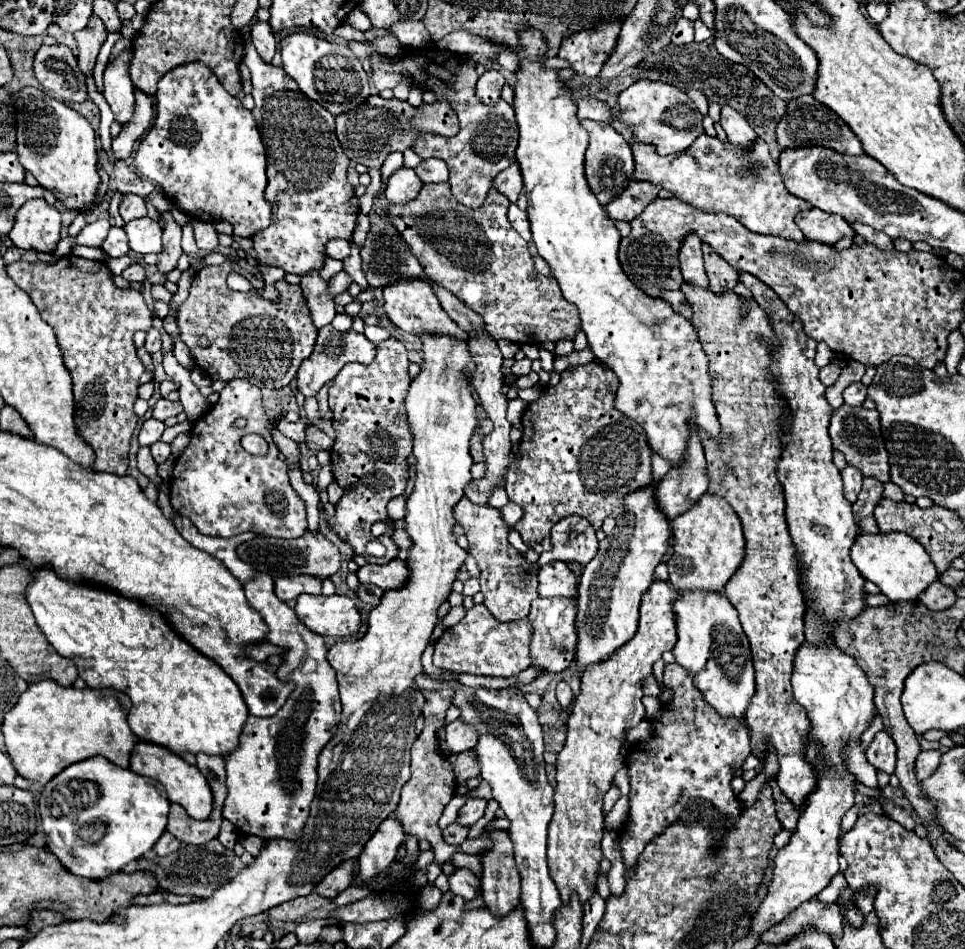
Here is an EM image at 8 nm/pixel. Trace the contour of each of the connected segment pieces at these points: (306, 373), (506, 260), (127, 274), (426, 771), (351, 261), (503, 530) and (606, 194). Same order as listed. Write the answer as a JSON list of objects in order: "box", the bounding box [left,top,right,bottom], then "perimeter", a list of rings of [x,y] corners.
[{"box":[296,325,376,397],"perimeter":[[[326,325],[318,331],[318,339],[314,345],[314,351],[308,359],[302,361],[298,375],[296,375],[296,383],[298,383],[298,391],[304,397],[314,397],[328,381],[332,381],[336,377],[336,373],[350,361],[358,361],[358,363],[370,363],[376,355],[376,347],[362,335],[356,331],[336,331],[332,329],[332,325]]]},{"box":[384,183,580,345],"perimeter":[[[426,183],[416,199],[404,205],[390,203],[384,215],[424,267],[428,281],[448,289],[480,313],[494,339],[534,345],[574,339],[580,325],[578,309],[564,299],[552,275],[532,277],[534,259],[528,243],[506,219],[508,205],[508,197],[492,187],[482,207],[468,209],[454,201],[448,183]]]},{"box":[122,263,146,283],"perimeter":[[[134,263],[134,265],[130,265],[130,267],[126,267],[126,269],[122,271],[122,277],[124,277],[128,283],[144,281],[144,279],[146,279],[146,275],[144,275],[144,267],[138,265],[138,263]]]},{"box":[392,685,458,867],"perimeter":[[[440,685],[440,689],[436,689],[434,693],[428,693],[428,691],[422,691],[422,693],[426,697],[426,703],[424,703],[424,709],[422,709],[422,715],[424,715],[426,723],[424,723],[424,729],[418,735],[416,743],[412,745],[412,777],[402,787],[400,803],[396,805],[392,815],[400,821],[406,835],[416,837],[418,841],[426,839],[426,841],[432,843],[434,863],[438,867],[442,867],[452,857],[452,853],[458,851],[458,847],[448,845],[442,839],[442,833],[438,829],[438,819],[440,819],[444,807],[450,803],[450,799],[456,793],[456,781],[452,777],[452,771],[448,769],[448,761],[444,757],[440,757],[438,751],[436,751],[436,729],[444,727],[446,711],[452,705],[452,689],[448,685]]]},{"box":[344,245,368,291],"perimeter":[[[352,245],[352,253],[350,253],[350,257],[346,257],[344,259],[344,271],[362,287],[362,291],[366,291],[368,289],[368,281],[366,281],[366,277],[364,277],[364,269],[362,269],[362,259],[360,259],[360,251],[356,249],[356,245]]]},{"box":[454,497,538,621],"perimeter":[[[462,497],[454,507],[454,519],[464,527],[470,541],[468,553],[472,553],[478,561],[484,605],[500,621],[524,619],[528,615],[530,603],[538,599],[538,565],[530,565],[528,559],[510,545],[510,527],[504,523],[498,509],[492,509],[488,505],[476,505],[470,499]]]},{"box":[582,121,634,207],"perimeter":[[[582,121],[582,125],[590,133],[590,145],[586,151],[586,179],[588,179],[592,193],[600,201],[600,205],[606,207],[614,197],[620,195],[620,189],[616,189],[616,187],[628,187],[628,183],[630,183],[630,177],[634,171],[632,149],[624,141],[624,137],[620,133],[616,133],[608,123]]]}]

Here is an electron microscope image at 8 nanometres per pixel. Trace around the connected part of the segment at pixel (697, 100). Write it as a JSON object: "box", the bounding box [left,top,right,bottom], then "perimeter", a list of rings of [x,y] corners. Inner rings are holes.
{"box":[686,89,708,115],"perimeter":[[[686,89],[686,95],[694,101],[694,105],[702,111],[702,115],[706,115],[708,113],[708,99],[704,97],[704,93],[700,93],[700,91],[696,91],[696,89]]]}

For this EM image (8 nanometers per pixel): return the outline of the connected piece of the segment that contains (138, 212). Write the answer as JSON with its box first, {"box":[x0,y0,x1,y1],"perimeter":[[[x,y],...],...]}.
{"box":[120,195,148,223],"perimeter":[[[124,195],[124,201],[120,203],[120,217],[124,223],[132,221],[132,219],[138,219],[138,217],[144,217],[148,215],[146,211],[146,201],[138,195]]]}

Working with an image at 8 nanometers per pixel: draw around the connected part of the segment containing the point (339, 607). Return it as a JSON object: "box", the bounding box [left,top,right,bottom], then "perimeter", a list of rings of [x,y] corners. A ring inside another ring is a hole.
{"box":[296,595,360,637],"perimeter":[[[300,595],[296,599],[298,619],[322,637],[346,637],[358,631],[360,613],[354,599],[342,595]]]}

